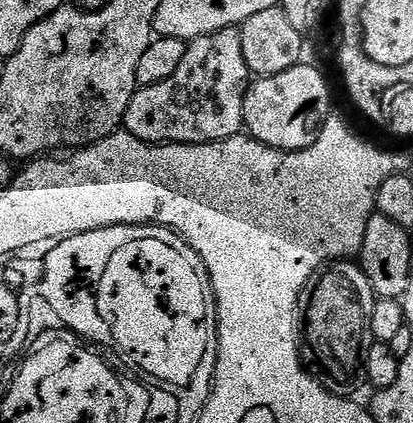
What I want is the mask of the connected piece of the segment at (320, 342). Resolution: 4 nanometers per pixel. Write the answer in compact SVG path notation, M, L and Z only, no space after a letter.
M333 259L322 265L303 290L303 304L299 309L299 333L303 338L301 360L310 370L321 369L320 376L326 382L333 381L334 390L349 391L345 389L355 388L356 377L362 376L371 344L374 300L367 275L360 264L349 259Z

